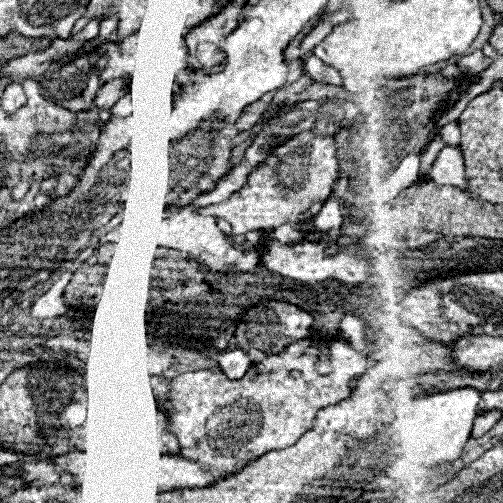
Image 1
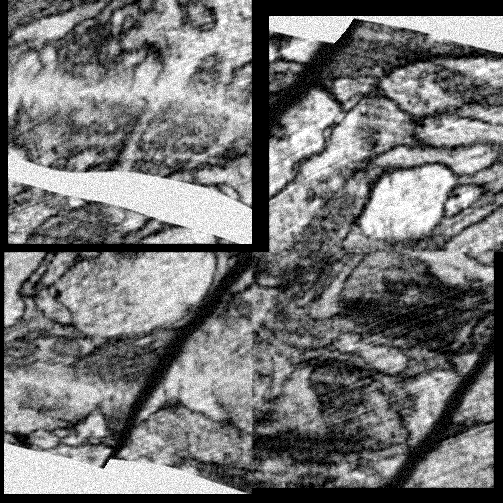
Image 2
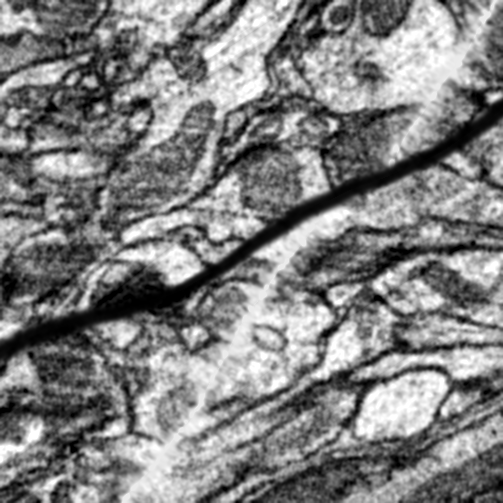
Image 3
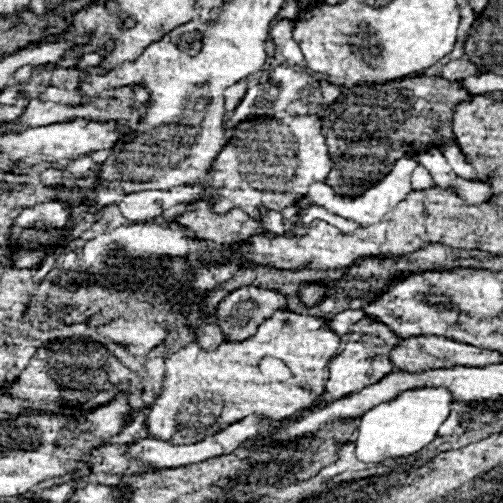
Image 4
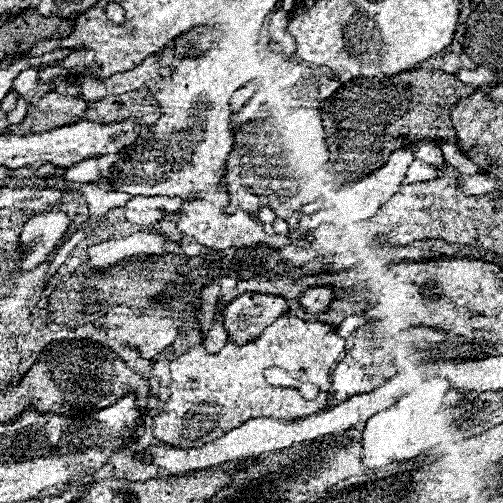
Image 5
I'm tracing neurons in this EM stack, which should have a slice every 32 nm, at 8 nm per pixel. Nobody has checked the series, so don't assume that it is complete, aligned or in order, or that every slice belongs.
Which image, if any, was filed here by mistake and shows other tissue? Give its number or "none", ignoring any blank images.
none

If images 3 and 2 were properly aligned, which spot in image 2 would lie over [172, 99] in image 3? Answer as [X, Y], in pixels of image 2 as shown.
[181, 46]

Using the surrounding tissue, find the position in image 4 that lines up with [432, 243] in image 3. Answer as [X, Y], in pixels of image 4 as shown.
[434, 269]

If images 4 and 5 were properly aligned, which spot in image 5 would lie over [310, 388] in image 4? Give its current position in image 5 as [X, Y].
[313, 394]

